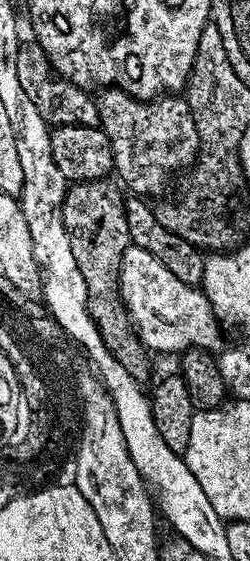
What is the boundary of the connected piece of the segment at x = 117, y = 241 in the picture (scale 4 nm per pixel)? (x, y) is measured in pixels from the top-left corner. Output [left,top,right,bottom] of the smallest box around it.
[62,178,150,382]

